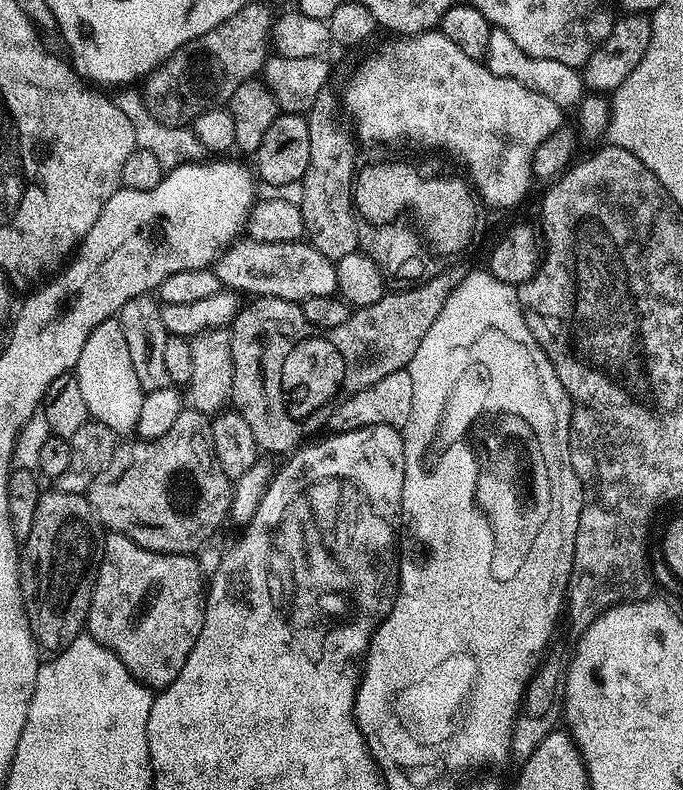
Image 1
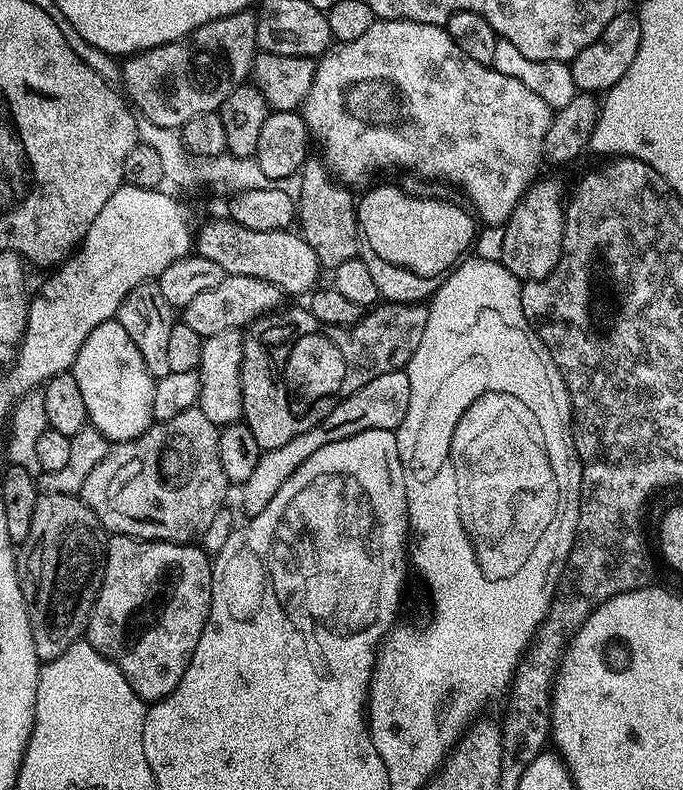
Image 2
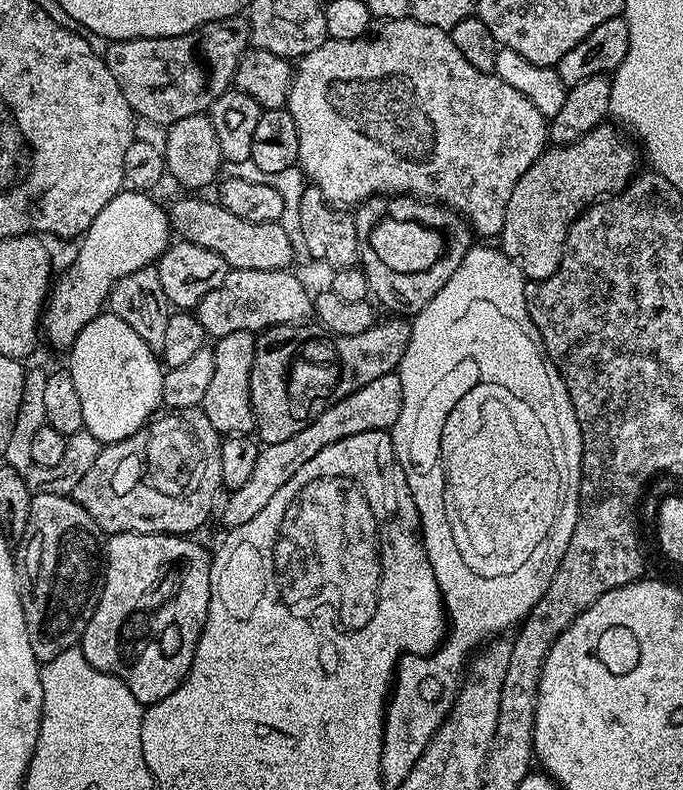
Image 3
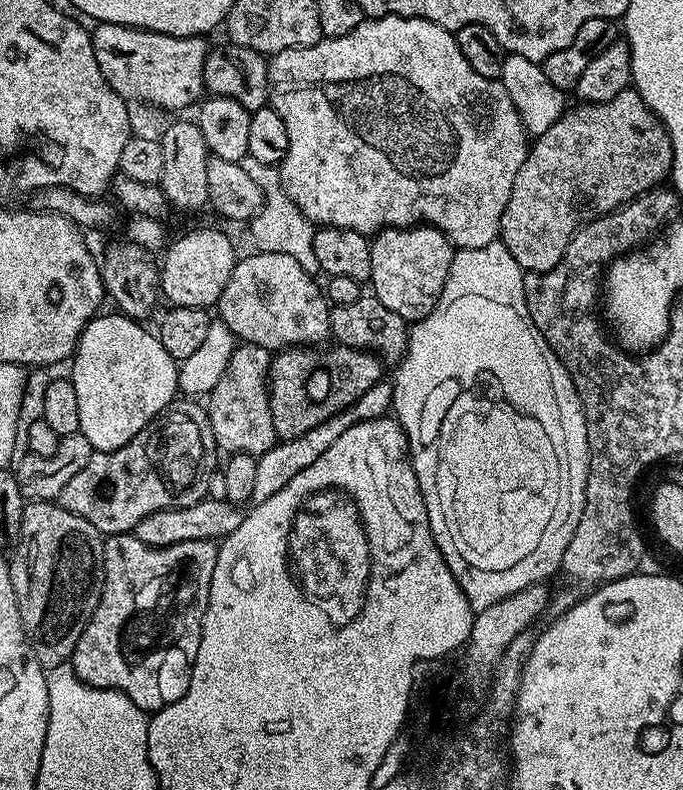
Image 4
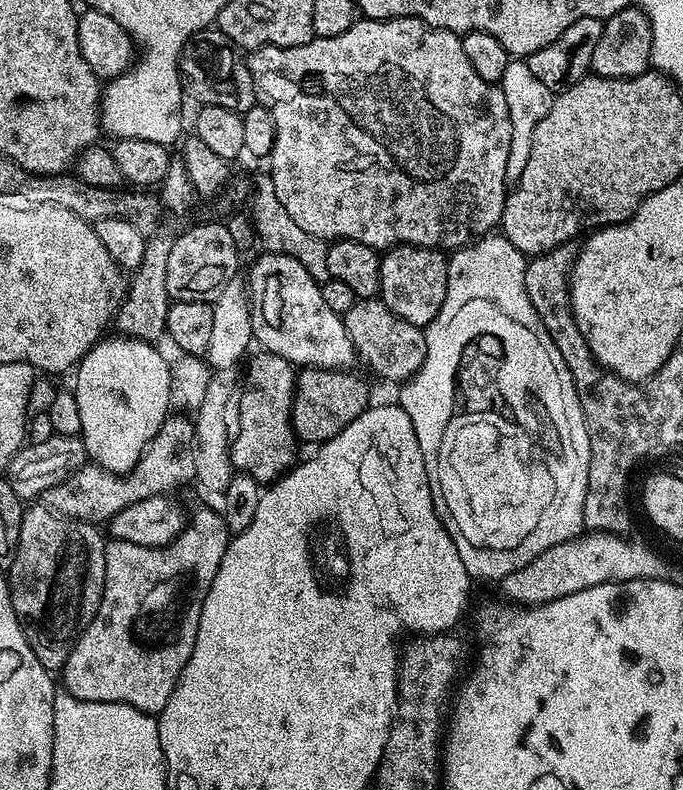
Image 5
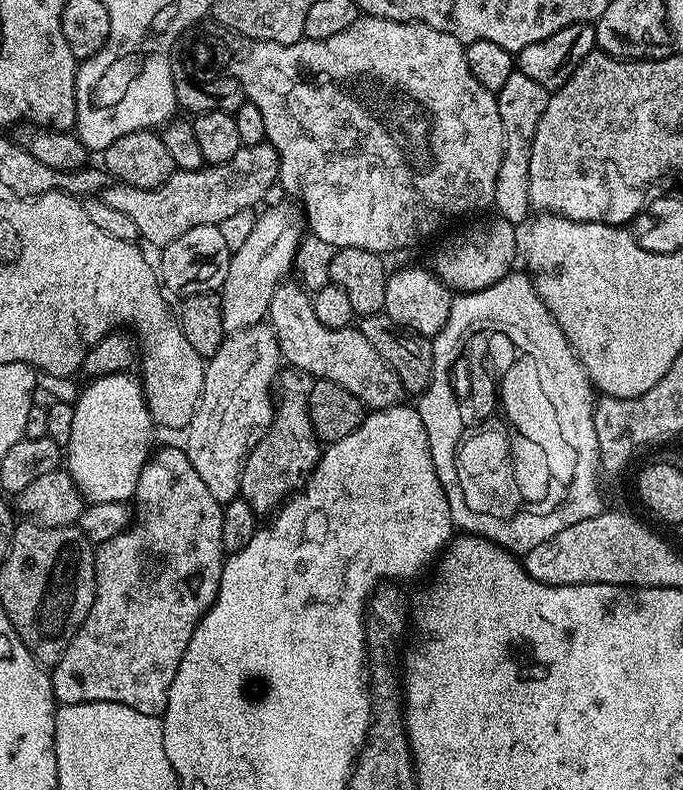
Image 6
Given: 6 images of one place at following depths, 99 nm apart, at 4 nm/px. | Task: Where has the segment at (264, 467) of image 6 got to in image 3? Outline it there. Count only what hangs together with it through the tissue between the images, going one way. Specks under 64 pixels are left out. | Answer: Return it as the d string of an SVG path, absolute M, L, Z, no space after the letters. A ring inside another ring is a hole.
M234 330L234 334L219 337L212 348L214 375L206 390L202 410L206 418L210 418L210 426L221 434L248 434L256 427L250 398L250 370L254 366L256 338L255 332Z

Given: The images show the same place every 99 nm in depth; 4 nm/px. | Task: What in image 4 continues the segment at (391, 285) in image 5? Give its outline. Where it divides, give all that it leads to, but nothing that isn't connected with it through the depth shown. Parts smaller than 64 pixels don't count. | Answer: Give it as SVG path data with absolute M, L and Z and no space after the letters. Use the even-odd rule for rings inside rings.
M431 226L383 228L370 240L371 295L406 321L424 320L438 306L438 298L442 298L453 251L454 246L444 233Z

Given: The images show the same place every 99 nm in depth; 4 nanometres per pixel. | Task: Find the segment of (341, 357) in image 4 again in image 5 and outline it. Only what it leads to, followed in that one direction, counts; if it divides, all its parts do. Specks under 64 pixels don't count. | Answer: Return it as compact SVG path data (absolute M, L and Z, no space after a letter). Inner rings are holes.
M300 368L292 399L292 430L297 441L319 446L334 438L370 407L368 384L352 370Z

